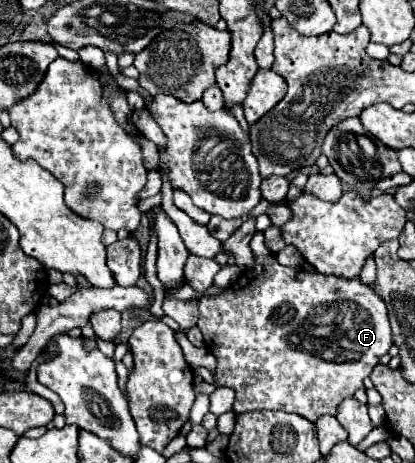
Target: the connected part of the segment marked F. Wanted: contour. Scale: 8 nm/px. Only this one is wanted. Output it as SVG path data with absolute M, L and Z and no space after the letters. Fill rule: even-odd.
M268 247L266 251L256 251L254 265L242 271L234 285L218 295L202 297L198 311L198 327L204 335L204 345L218 359L216 385L236 391L236 413L276 409L302 415L308 421L316 421L322 415L336 415L338 405L352 397L356 389L364 387L362 381L392 347L388 309L372 285L364 285L360 277L346 279L306 271L304 267L280 265ZM320 309L324 309L324 313L318 317L316 313Z

